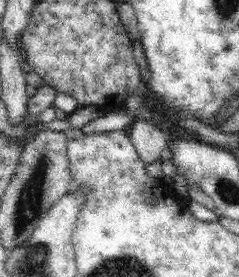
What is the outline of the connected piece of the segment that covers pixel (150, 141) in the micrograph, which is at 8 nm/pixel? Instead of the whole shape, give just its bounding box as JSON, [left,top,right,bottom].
[127,117,168,164]

